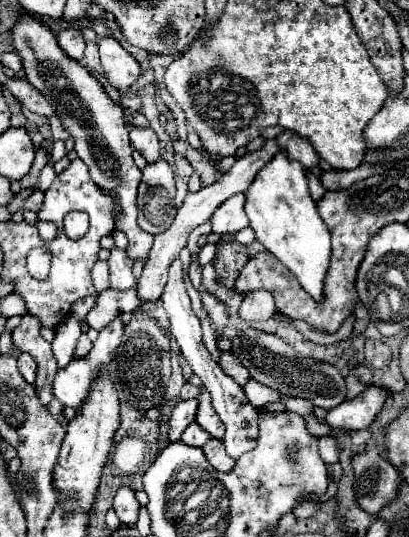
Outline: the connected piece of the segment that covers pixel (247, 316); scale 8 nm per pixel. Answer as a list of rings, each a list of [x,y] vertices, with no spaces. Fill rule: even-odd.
[[[253,291],[247,293],[241,307],[239,307],[239,319],[243,321],[265,321],[275,313],[273,295],[269,291]]]

